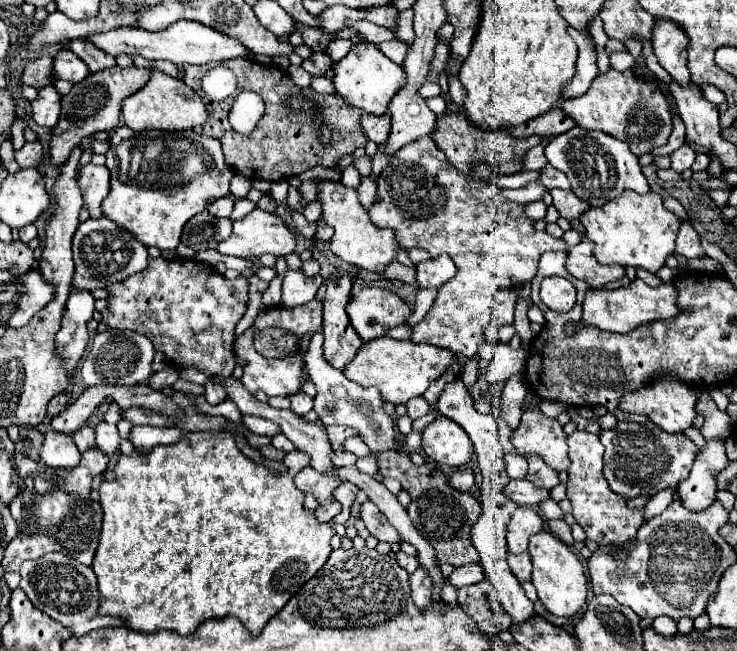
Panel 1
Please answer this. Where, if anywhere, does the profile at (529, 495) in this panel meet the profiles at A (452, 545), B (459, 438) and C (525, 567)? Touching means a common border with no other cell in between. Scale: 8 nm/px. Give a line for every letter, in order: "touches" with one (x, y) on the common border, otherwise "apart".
A: apart
B: apart
C: apart

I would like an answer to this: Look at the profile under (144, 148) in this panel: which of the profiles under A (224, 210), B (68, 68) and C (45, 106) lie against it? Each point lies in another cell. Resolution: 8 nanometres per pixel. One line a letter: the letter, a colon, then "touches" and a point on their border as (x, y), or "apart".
A: touches (216, 199)
B: apart
C: apart

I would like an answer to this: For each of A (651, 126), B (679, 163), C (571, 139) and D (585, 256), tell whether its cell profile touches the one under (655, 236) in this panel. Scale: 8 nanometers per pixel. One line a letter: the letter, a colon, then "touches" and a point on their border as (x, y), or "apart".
A: apart
B: apart
C: touches (619, 194)
D: touches (597, 259)

